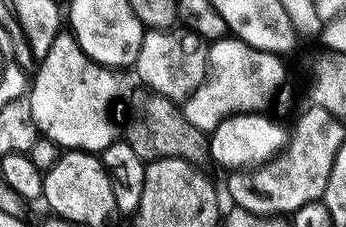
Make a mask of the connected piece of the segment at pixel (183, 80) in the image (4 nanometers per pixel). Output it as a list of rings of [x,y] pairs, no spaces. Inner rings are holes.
[[[185,27],[173,29],[146,29],[142,34],[140,55],[136,62],[138,77],[143,86],[152,93],[164,95],[175,103],[186,98],[200,87],[208,68],[208,45],[200,35]]]

